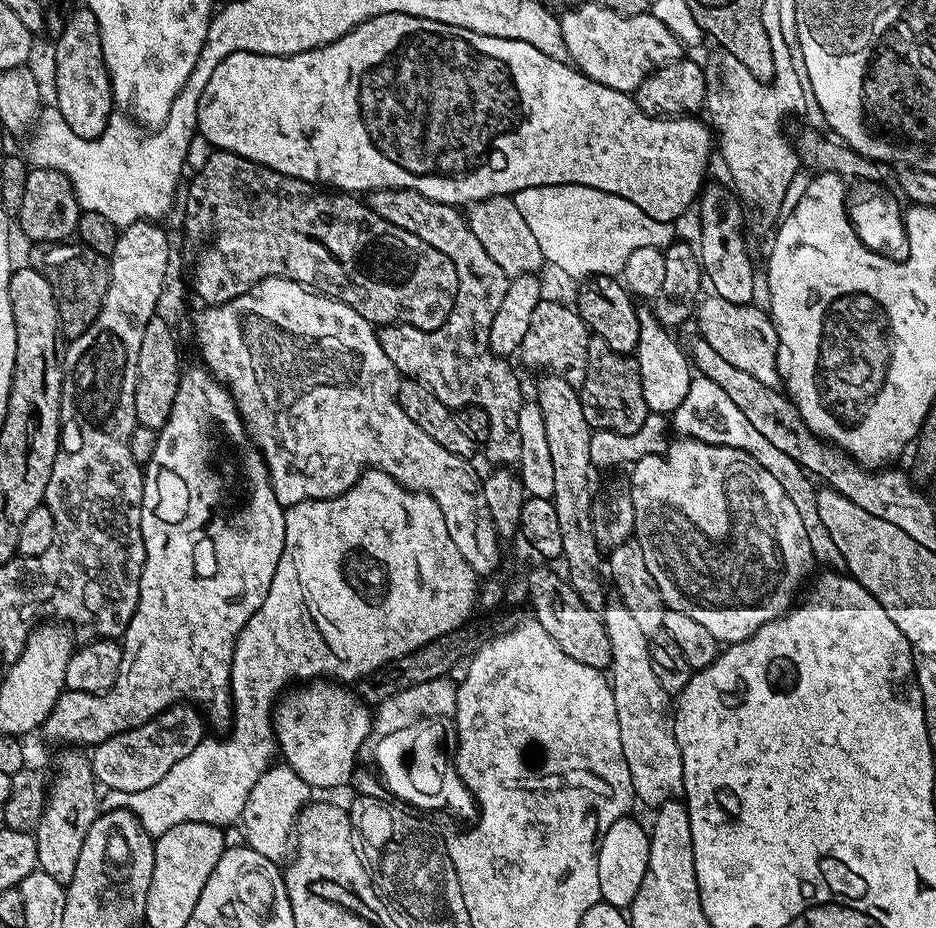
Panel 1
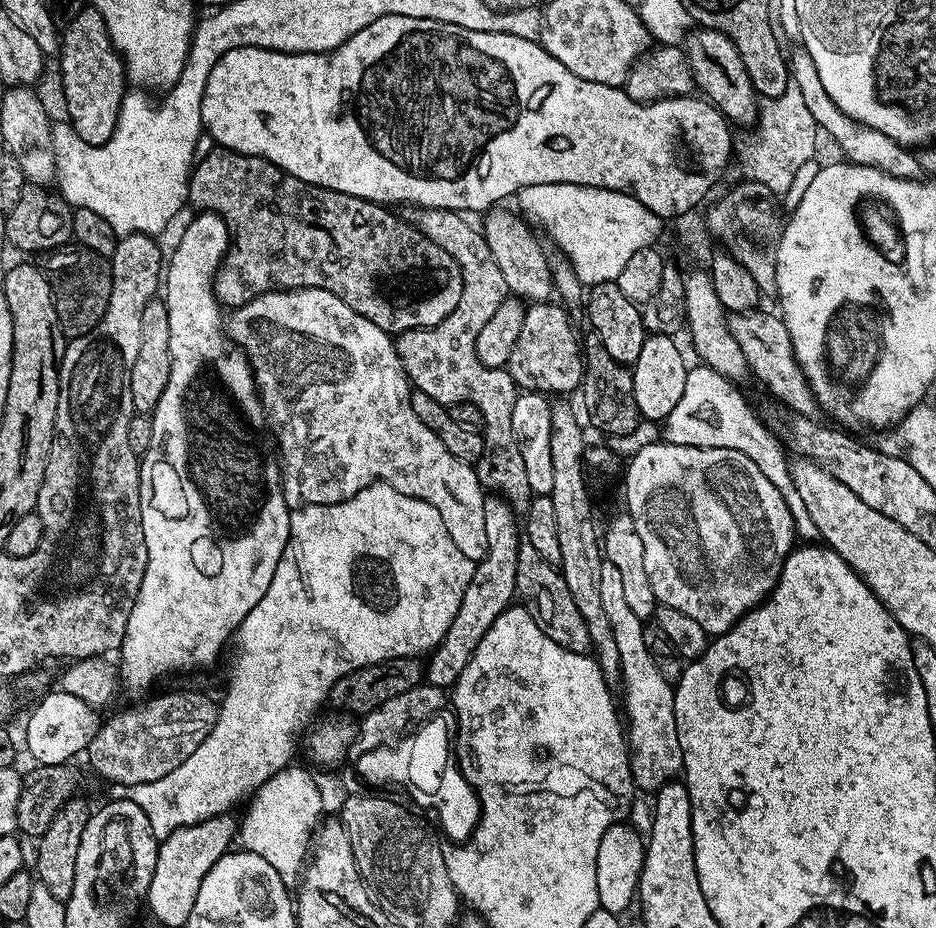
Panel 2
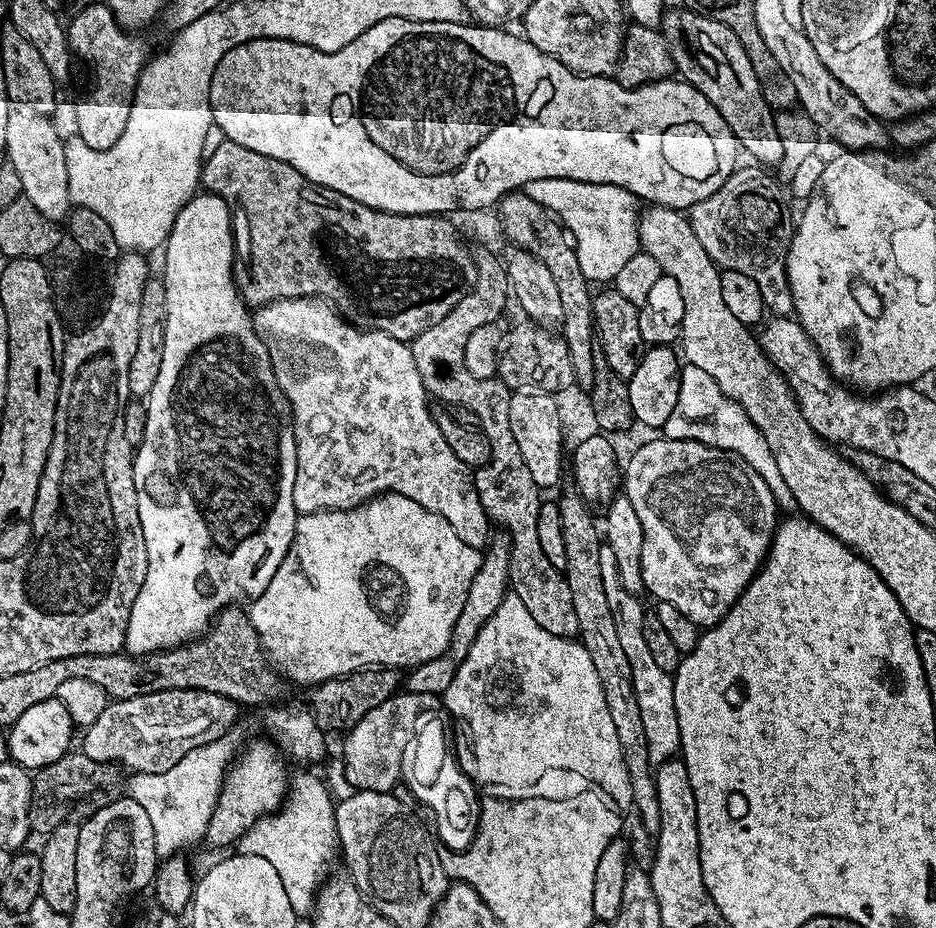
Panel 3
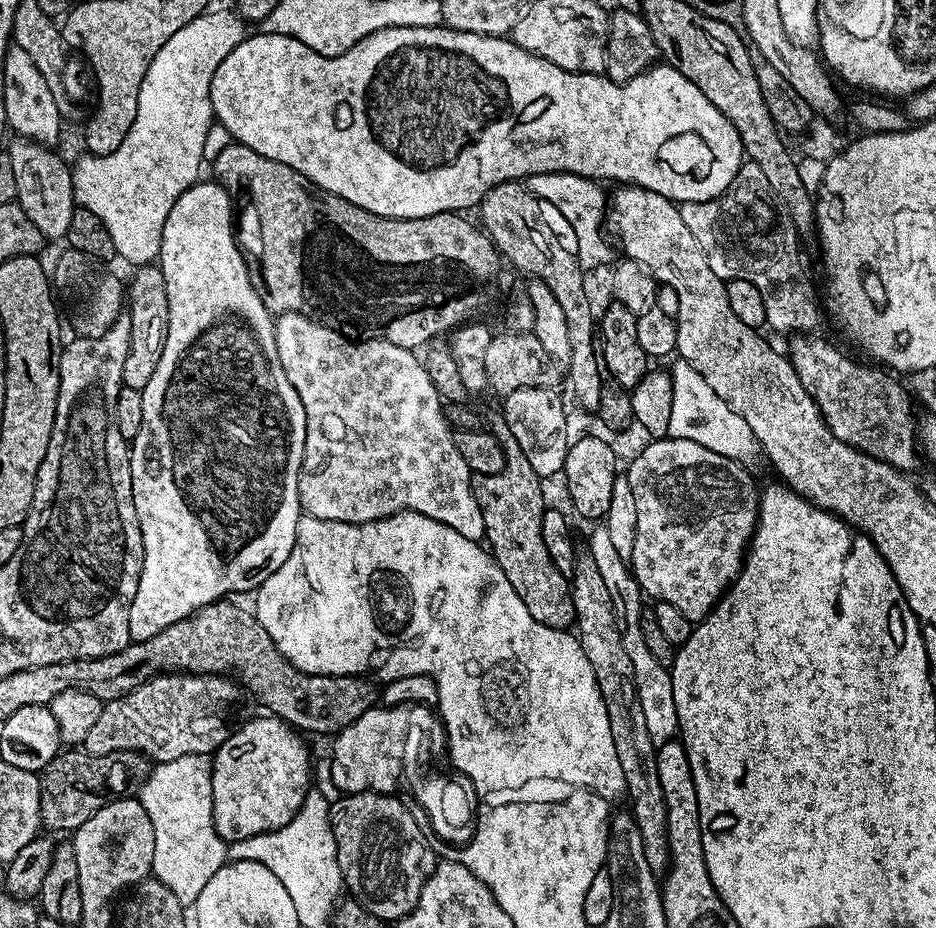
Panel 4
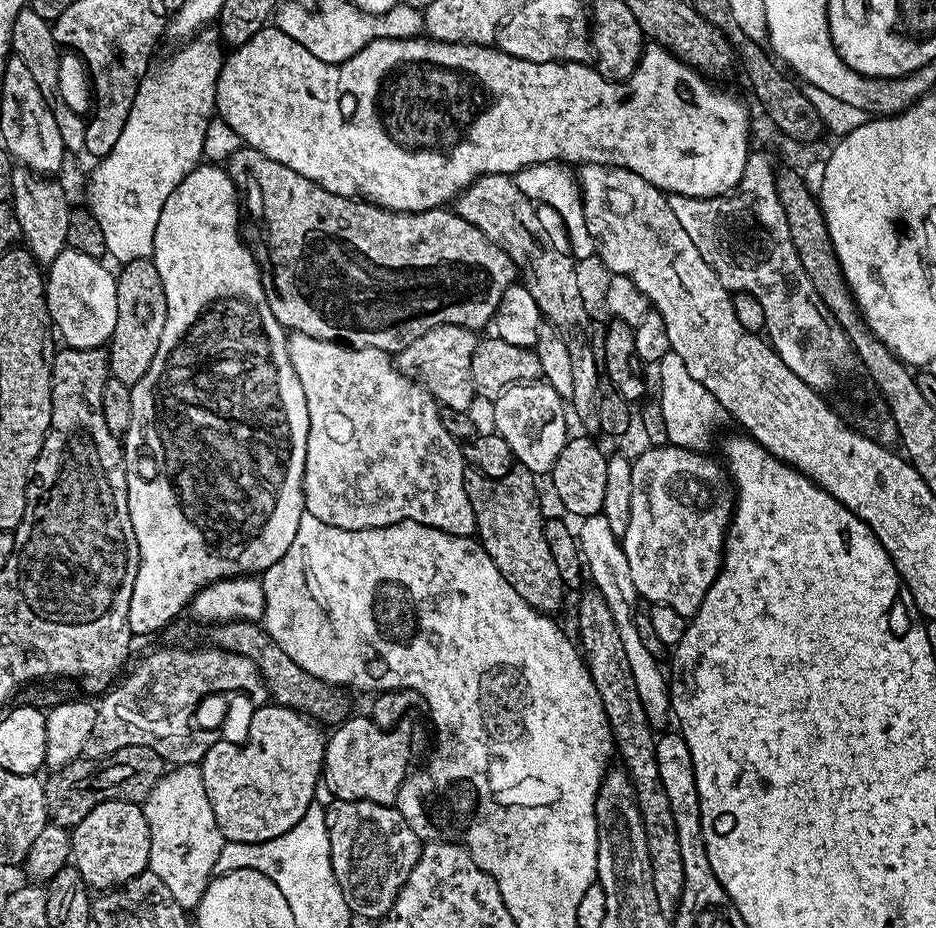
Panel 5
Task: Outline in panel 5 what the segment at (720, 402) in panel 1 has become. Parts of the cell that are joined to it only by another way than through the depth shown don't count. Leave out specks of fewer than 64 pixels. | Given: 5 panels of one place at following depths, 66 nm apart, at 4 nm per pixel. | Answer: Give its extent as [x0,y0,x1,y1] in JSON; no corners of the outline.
[658,352,725,449]

